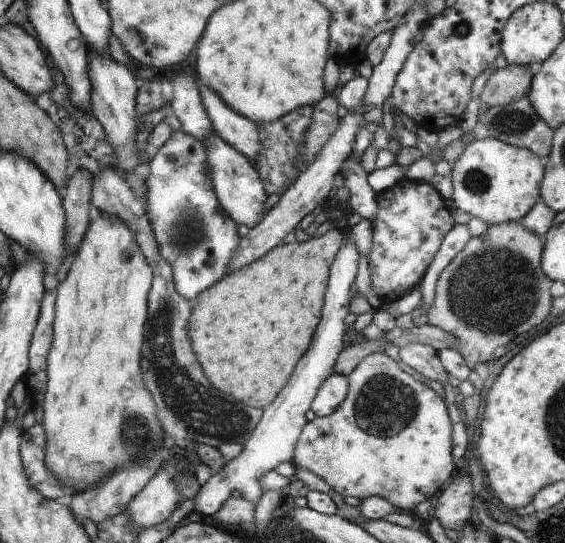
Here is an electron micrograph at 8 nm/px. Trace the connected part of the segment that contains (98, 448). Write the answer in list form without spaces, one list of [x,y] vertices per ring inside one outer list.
[[[102,213],[97,219],[89,222],[89,229],[85,232],[79,251],[76,251],[55,289],[57,299],[55,302],[54,336],[48,353],[48,380],[43,404],[44,416],[42,425],[46,433],[45,465],[63,485],[73,487],[76,492],[87,491],[89,487],[105,481],[115,469],[123,469],[127,465],[135,465],[135,462],[149,461],[155,453],[164,453],[163,449],[161,449],[164,430],[161,427],[161,423],[159,423],[159,419],[157,419],[155,402],[151,399],[151,395],[147,393],[147,389],[143,387],[141,369],[139,369],[141,345],[143,345],[143,329],[145,329],[145,321],[147,321],[148,293],[152,281],[151,266],[148,261],[145,261],[145,257],[141,255],[141,249],[139,249],[139,245],[135,241],[133,231],[123,221],[111,219],[107,213]]]

